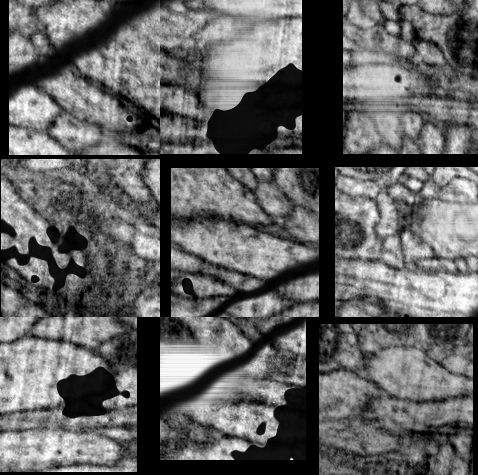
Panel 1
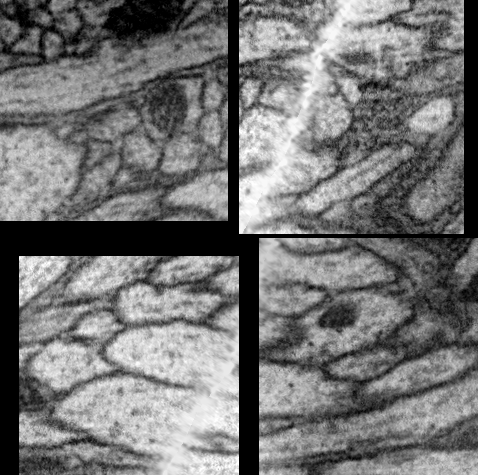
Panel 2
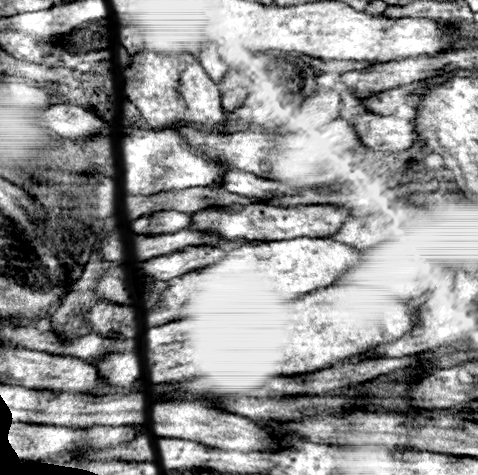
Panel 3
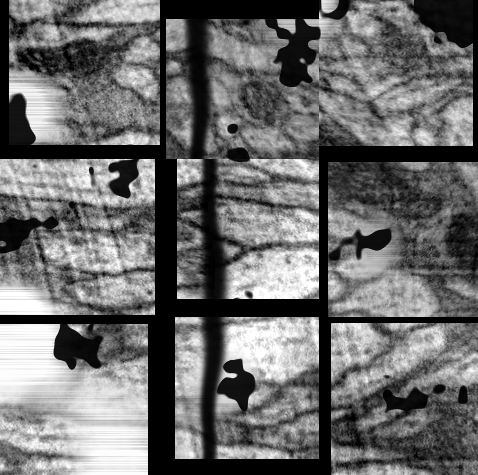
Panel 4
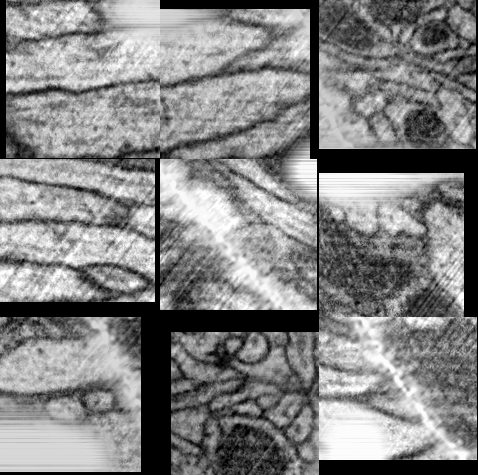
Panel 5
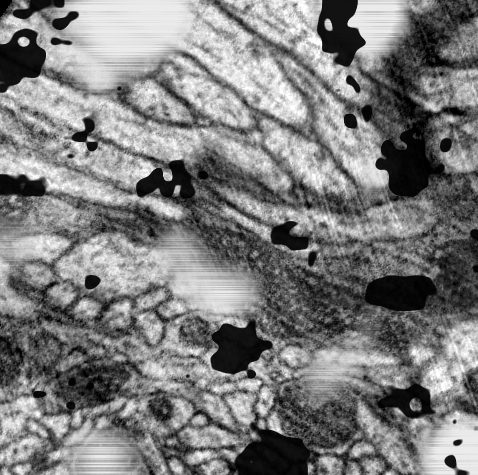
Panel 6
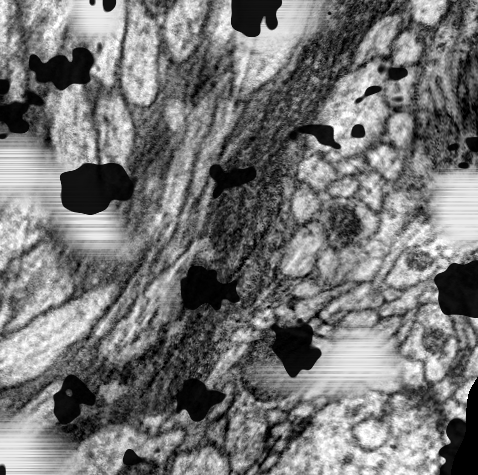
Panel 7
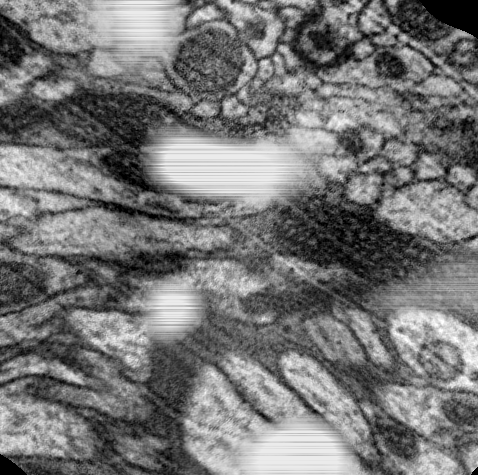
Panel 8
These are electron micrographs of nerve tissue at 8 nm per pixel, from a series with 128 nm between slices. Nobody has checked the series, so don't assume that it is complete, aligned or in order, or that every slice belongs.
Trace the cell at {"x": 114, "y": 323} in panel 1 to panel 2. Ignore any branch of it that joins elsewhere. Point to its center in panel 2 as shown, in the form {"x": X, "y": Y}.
{"x": 61, "y": 365}

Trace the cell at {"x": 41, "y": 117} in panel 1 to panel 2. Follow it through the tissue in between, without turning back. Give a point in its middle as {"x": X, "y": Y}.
{"x": 139, "y": 304}

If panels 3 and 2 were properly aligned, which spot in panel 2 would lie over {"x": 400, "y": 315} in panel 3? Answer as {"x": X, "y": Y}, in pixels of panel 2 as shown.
{"x": 100, "y": 408}

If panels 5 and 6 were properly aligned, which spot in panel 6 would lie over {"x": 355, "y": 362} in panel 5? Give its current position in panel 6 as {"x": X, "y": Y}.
{"x": 211, "y": 219}

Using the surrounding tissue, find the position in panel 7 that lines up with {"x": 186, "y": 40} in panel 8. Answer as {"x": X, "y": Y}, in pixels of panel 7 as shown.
{"x": 269, "y": 393}

